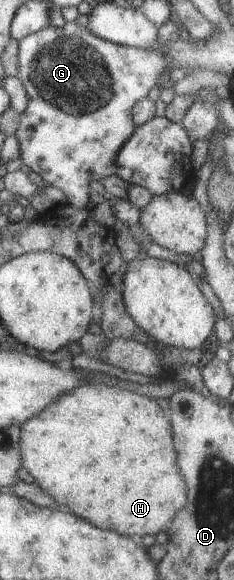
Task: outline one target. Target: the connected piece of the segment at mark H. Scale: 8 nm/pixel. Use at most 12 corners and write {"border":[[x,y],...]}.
{"border":[[82,385],[19,427],[34,484],[142,538],[185,508],[169,414]]}

